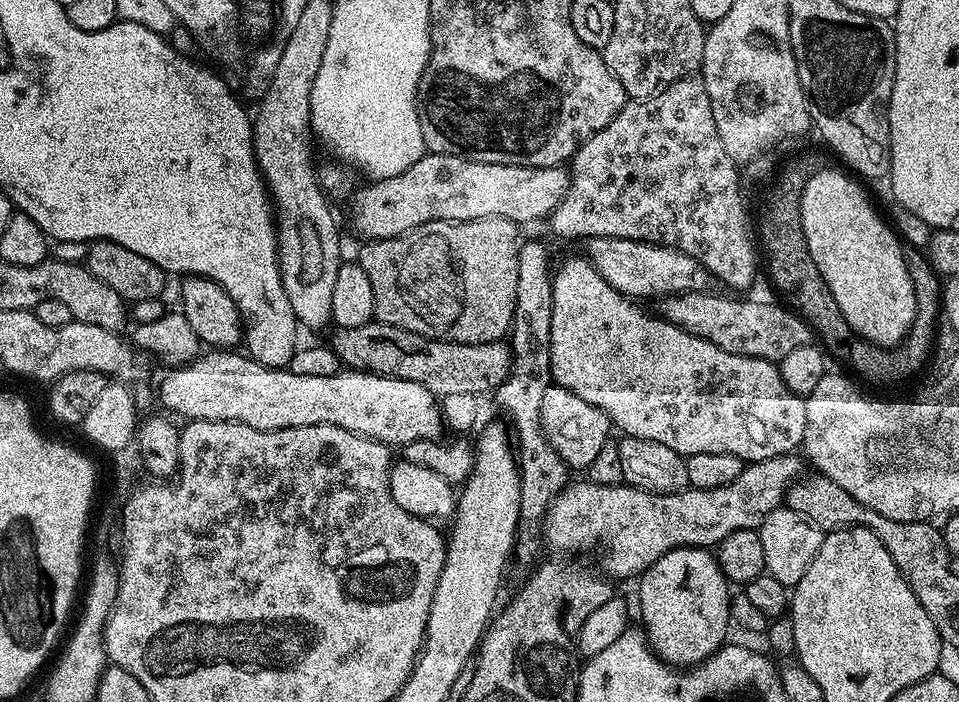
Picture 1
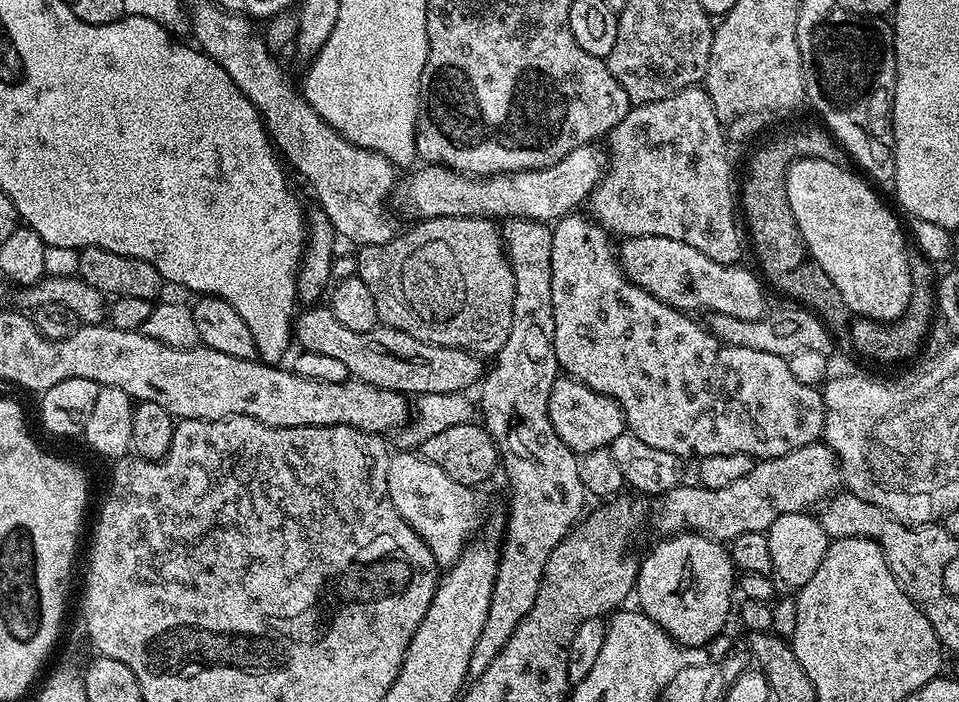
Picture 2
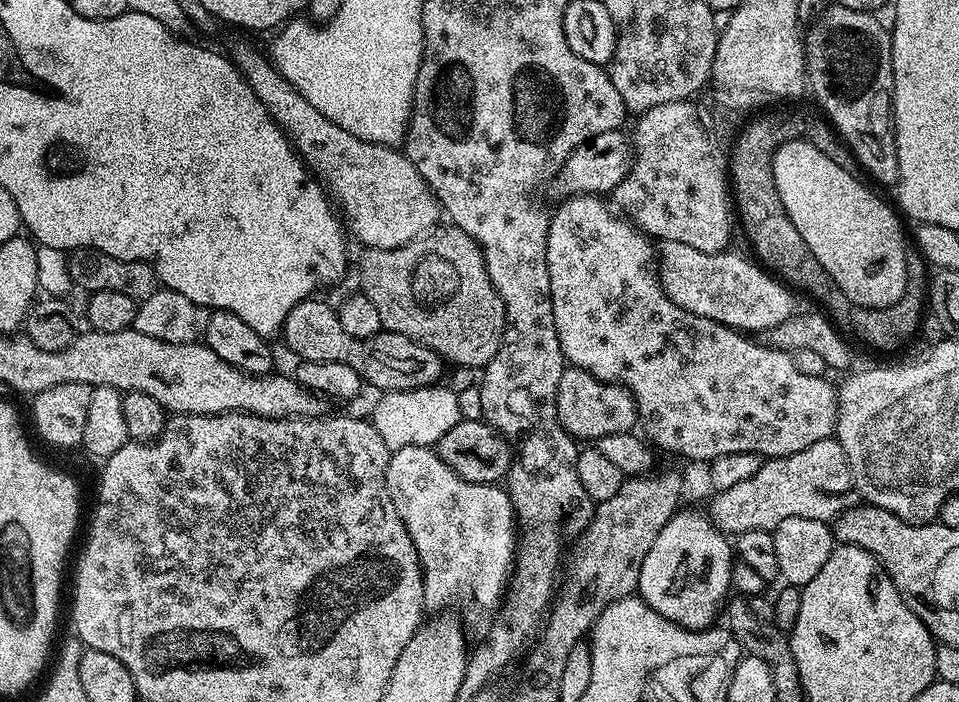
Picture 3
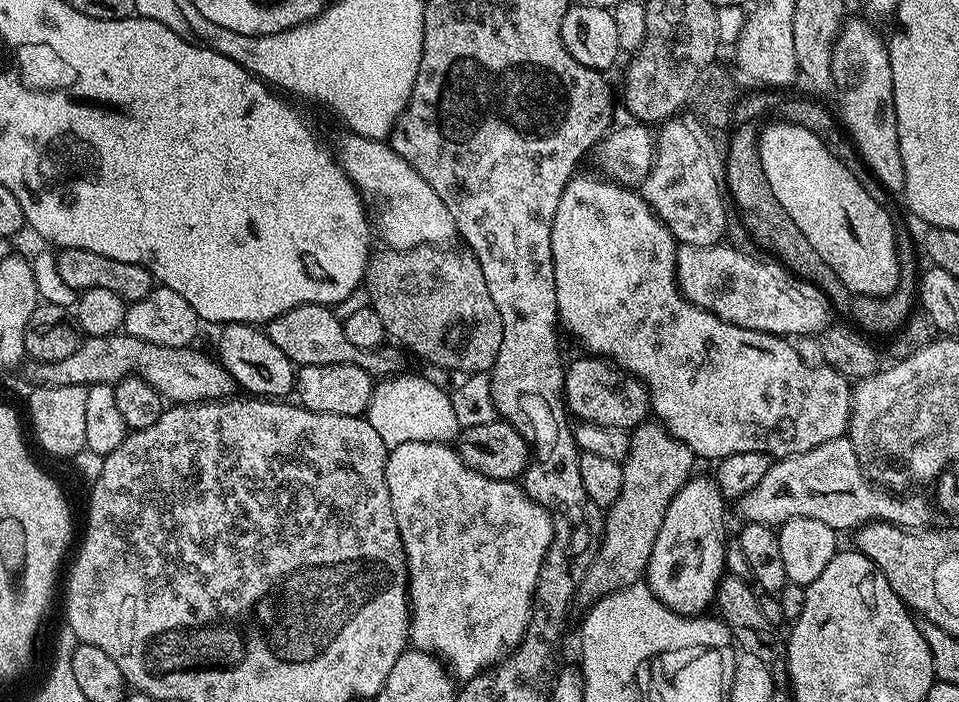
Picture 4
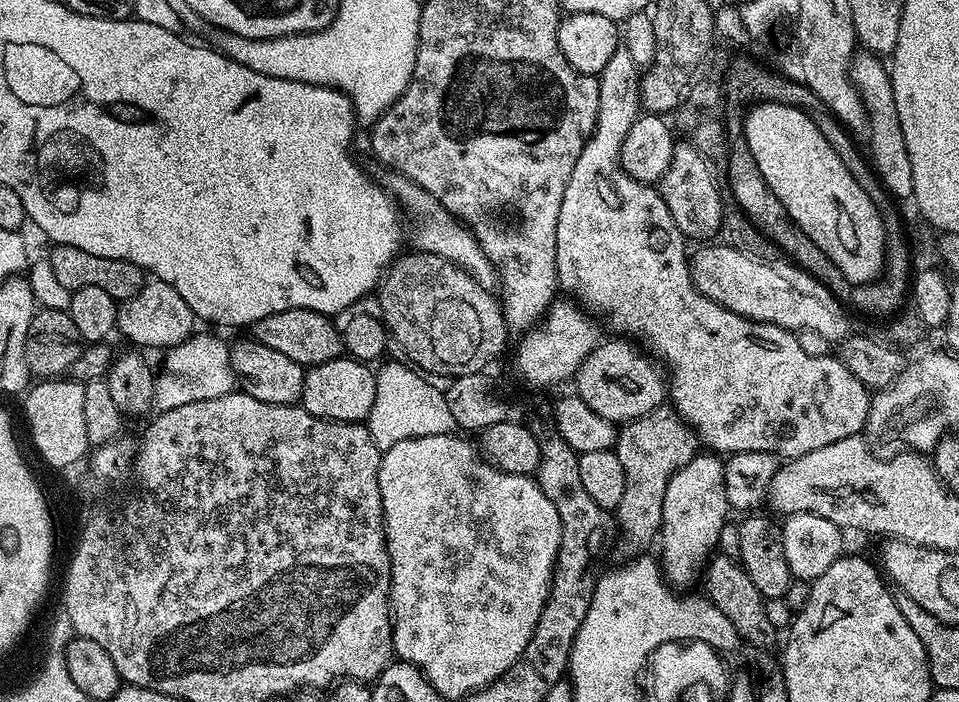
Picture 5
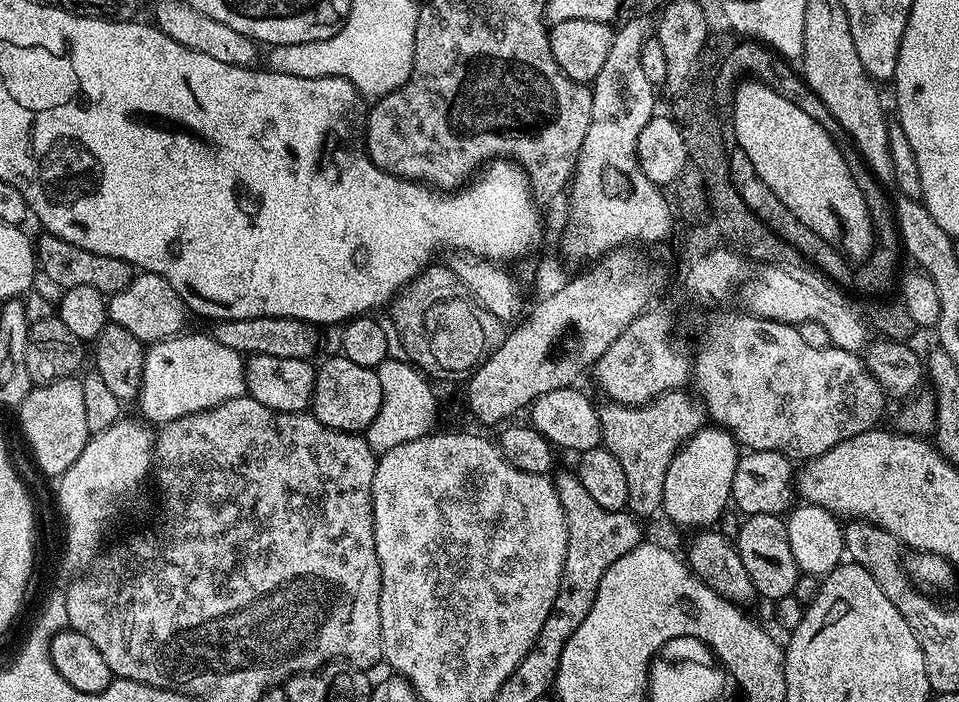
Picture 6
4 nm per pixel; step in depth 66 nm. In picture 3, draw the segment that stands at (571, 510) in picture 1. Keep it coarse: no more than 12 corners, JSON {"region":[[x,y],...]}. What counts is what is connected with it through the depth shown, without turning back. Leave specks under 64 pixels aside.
{"region":[[834,438],[716,492],[725,534],[831,522],[858,500]]}

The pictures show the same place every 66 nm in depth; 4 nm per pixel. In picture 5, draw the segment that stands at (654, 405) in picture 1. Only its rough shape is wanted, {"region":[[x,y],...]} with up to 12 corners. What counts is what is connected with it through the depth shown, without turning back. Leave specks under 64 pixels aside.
{"region":[[621,46],[558,210],[556,282],[639,342],[713,453],[810,454],[870,389],[695,288],[620,151]]}

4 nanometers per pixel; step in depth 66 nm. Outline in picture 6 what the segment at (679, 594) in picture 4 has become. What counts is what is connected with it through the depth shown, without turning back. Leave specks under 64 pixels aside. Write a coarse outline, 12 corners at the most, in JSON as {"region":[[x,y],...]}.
{"region":[[700,428],[666,470],[663,515],[691,530],[729,507],[741,455]]}

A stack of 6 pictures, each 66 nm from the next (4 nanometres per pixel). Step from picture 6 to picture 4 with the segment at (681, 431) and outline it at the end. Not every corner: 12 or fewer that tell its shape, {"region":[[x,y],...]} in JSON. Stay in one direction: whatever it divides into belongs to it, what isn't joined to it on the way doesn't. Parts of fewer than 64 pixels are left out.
{"region":[[659,422],[631,429],[622,494],[606,509],[584,606],[637,583],[690,446]]}

